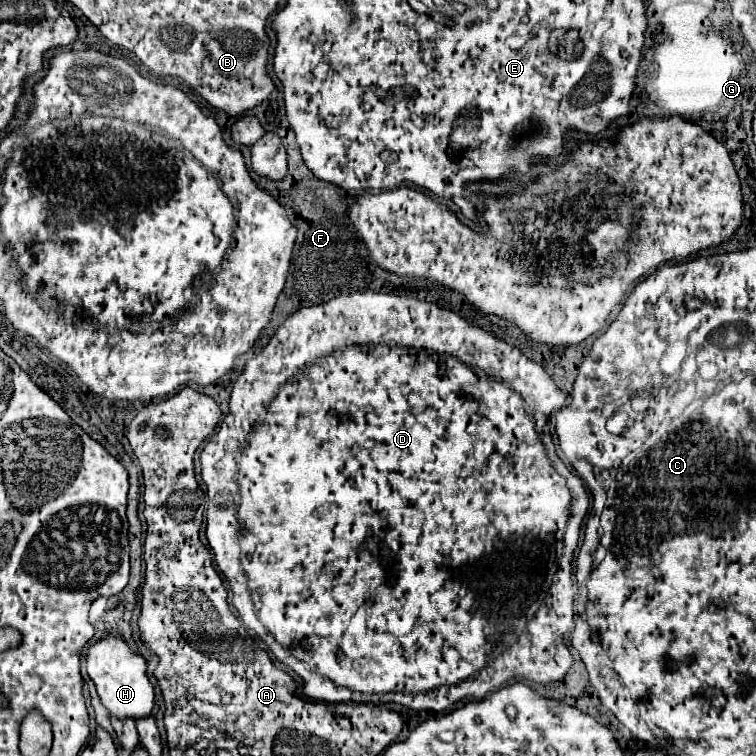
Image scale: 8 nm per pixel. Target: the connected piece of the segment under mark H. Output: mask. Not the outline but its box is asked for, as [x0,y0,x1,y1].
[86,631,154,719]

